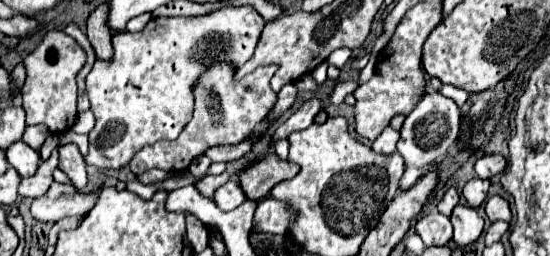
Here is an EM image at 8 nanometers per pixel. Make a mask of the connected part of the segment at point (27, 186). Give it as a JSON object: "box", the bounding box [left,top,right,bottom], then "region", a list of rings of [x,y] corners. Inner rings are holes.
{"box":[18,148,58,199],"region":[[[58,148],[50,155],[48,161],[40,163],[36,175],[32,175],[28,179],[22,179],[22,183],[18,187],[18,195],[30,197],[30,199],[36,199],[36,197],[44,195],[48,191],[48,187],[52,185],[52,181],[54,181],[52,173],[54,173],[56,167],[58,167]]]}

